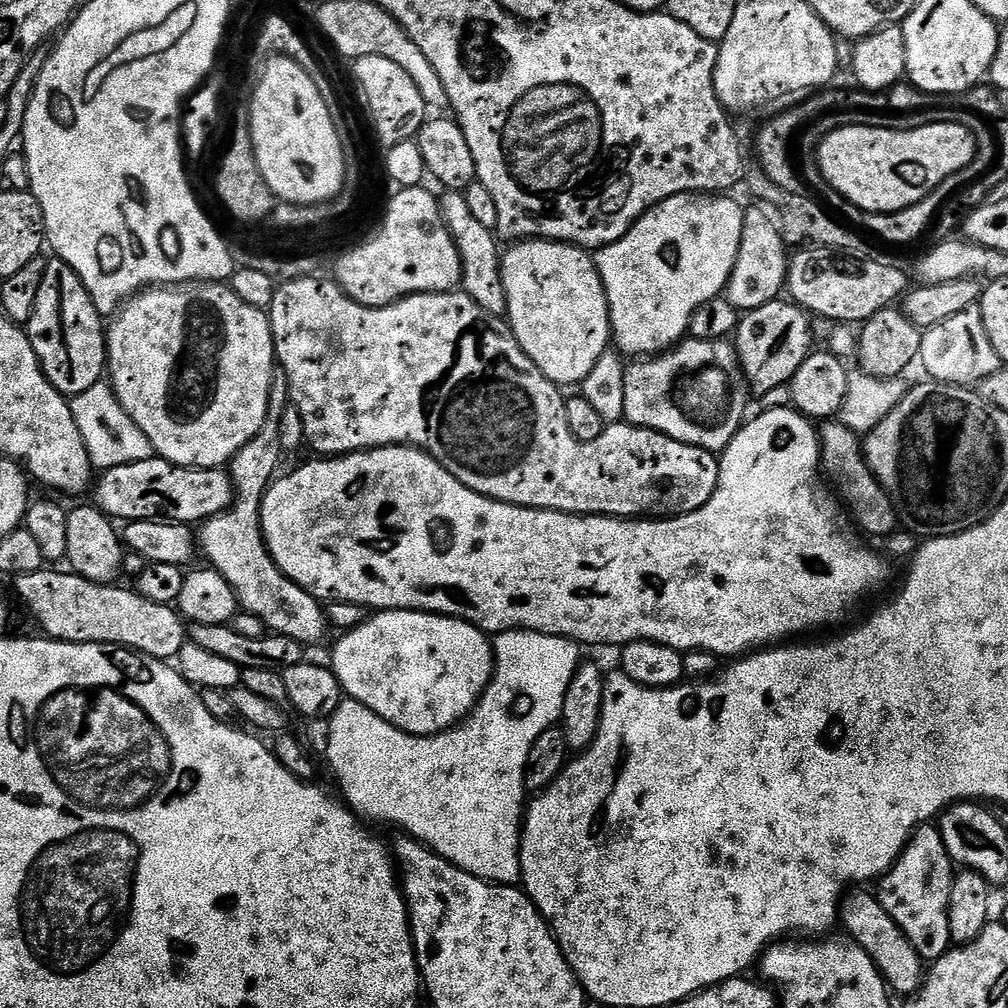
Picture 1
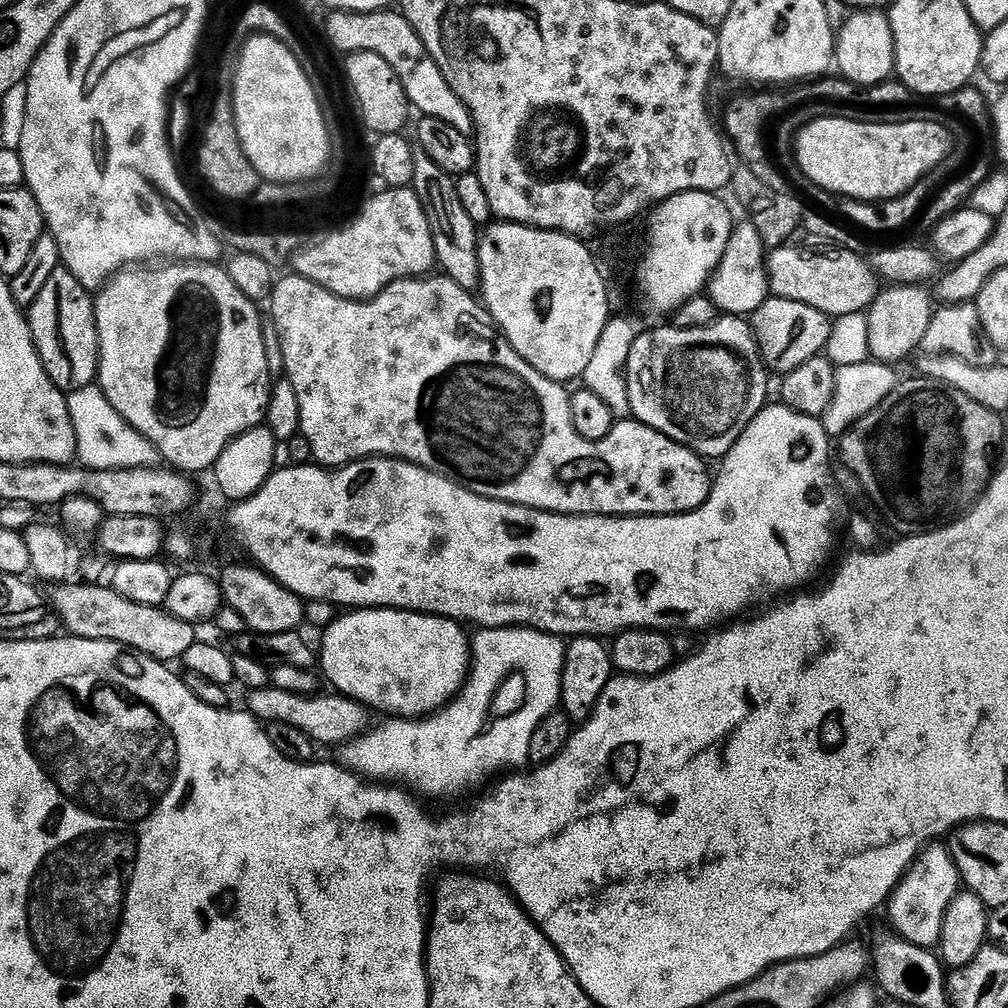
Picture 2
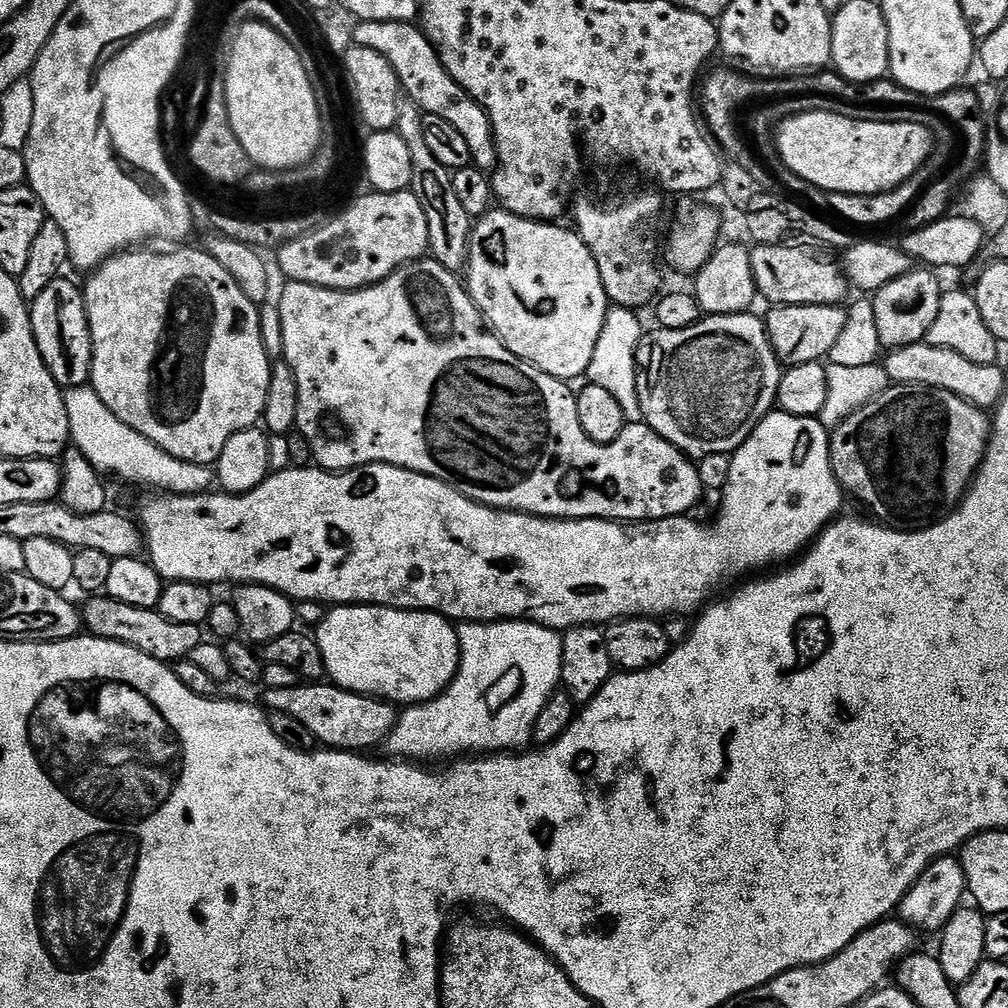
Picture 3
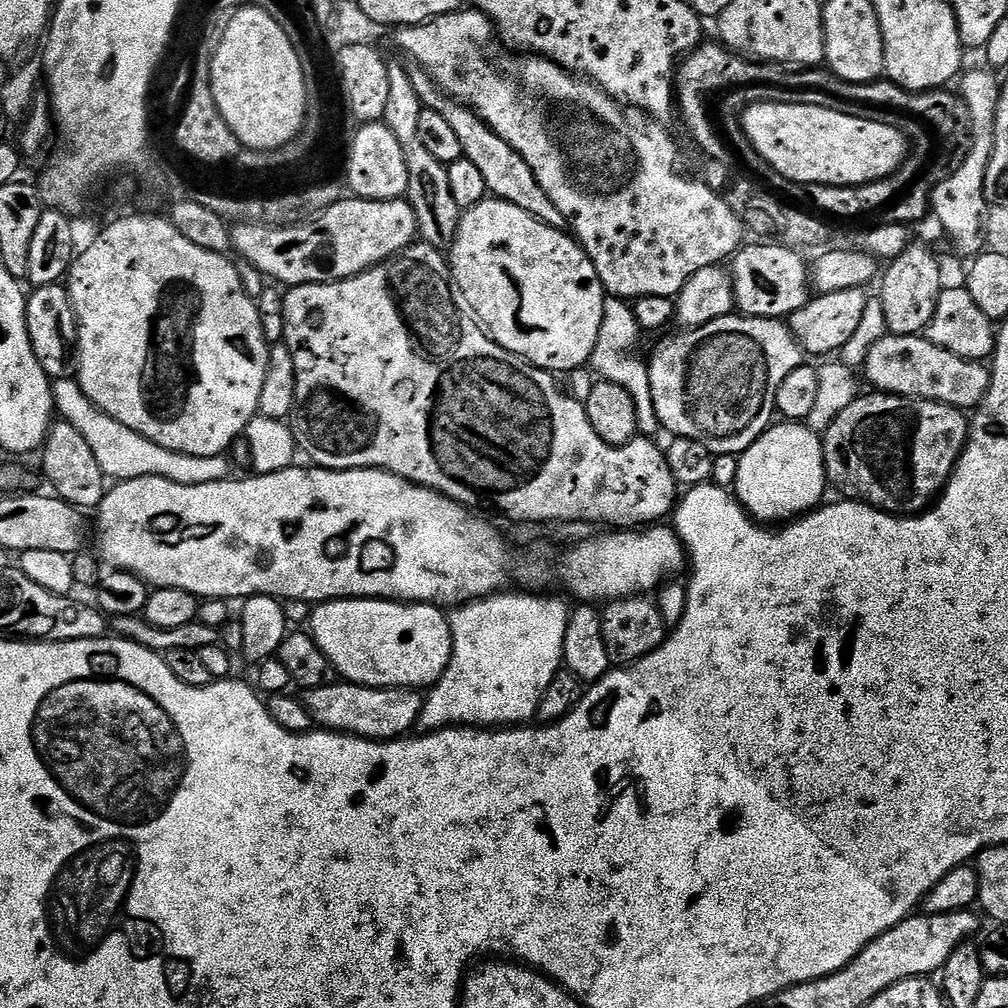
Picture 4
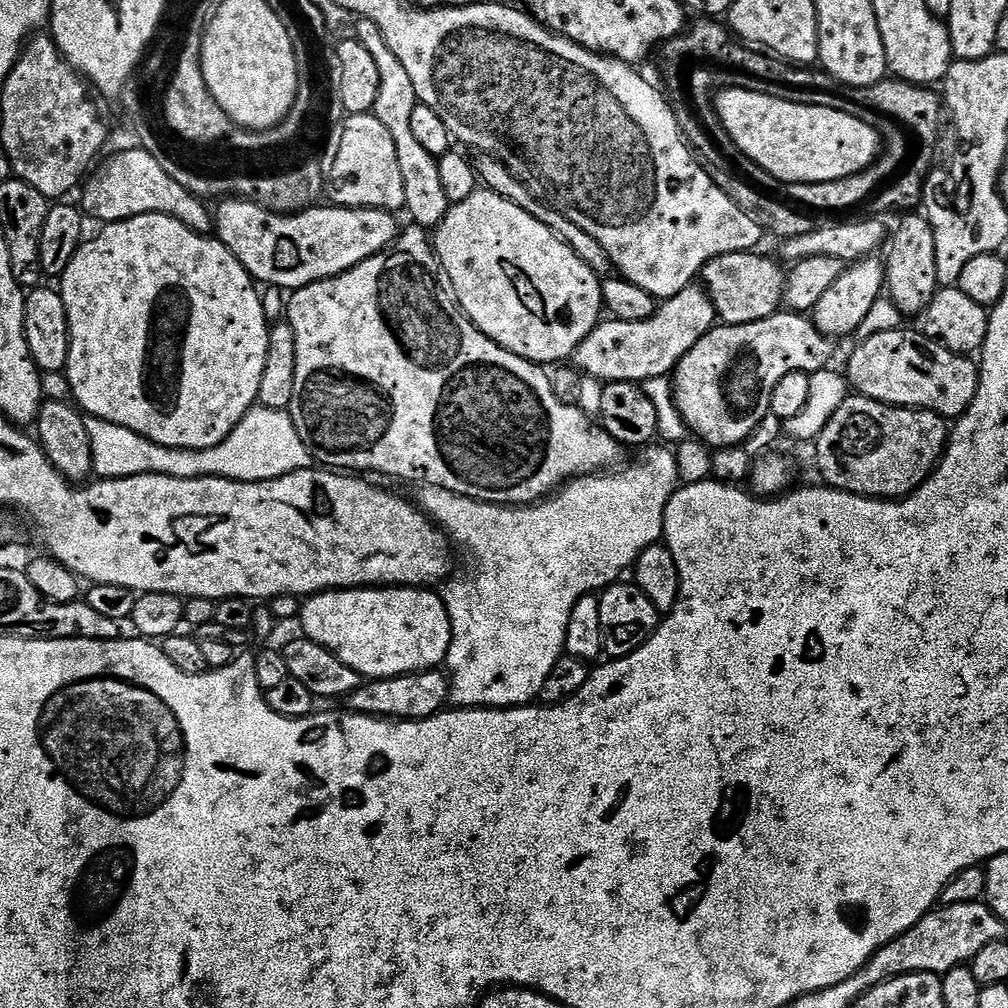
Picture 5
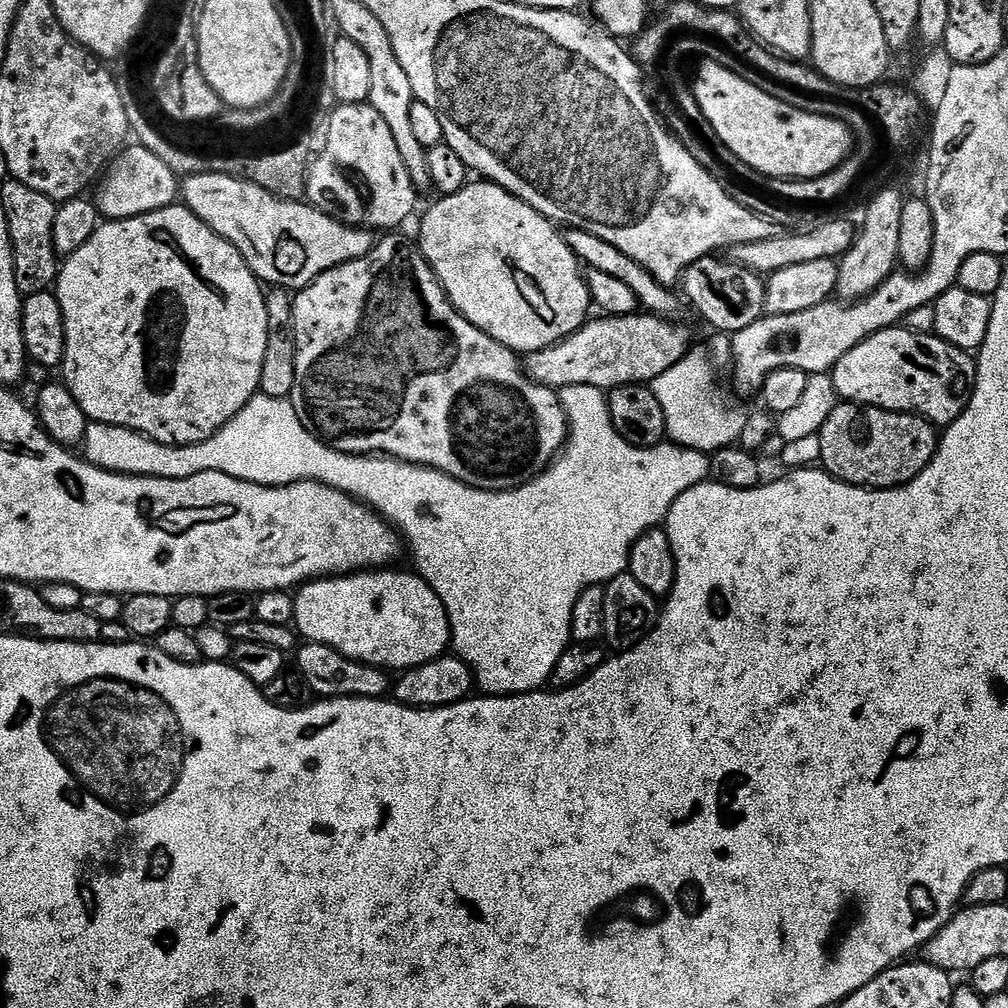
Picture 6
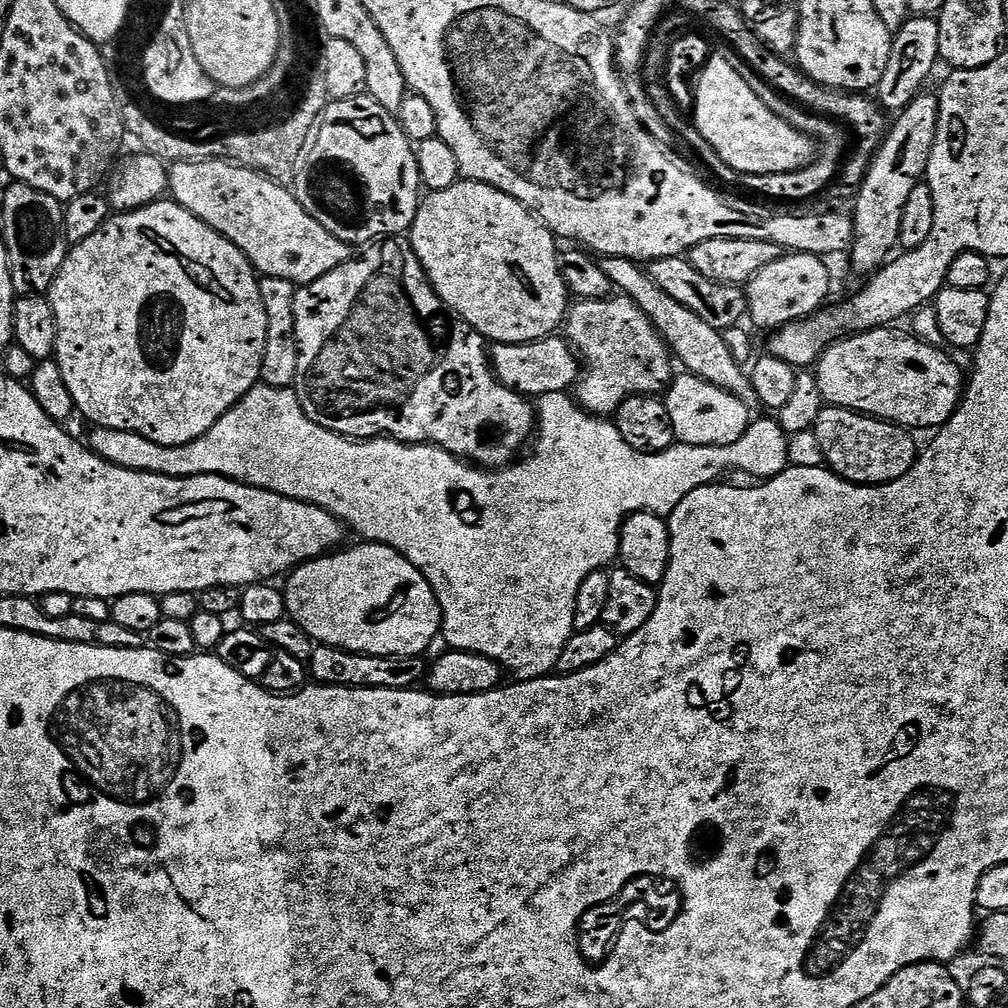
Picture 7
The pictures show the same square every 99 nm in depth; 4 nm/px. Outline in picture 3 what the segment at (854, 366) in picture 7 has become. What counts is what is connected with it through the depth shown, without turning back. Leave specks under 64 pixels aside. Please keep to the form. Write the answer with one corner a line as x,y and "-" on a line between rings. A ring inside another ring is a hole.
927,342
894,348
885,356
882,365
892,384
919,384
922,388
946,390
974,407
985,410
995,409
1000,399
1006,395
1004,372
999,363
970,362
970,358
954,354
954,350
930,346

